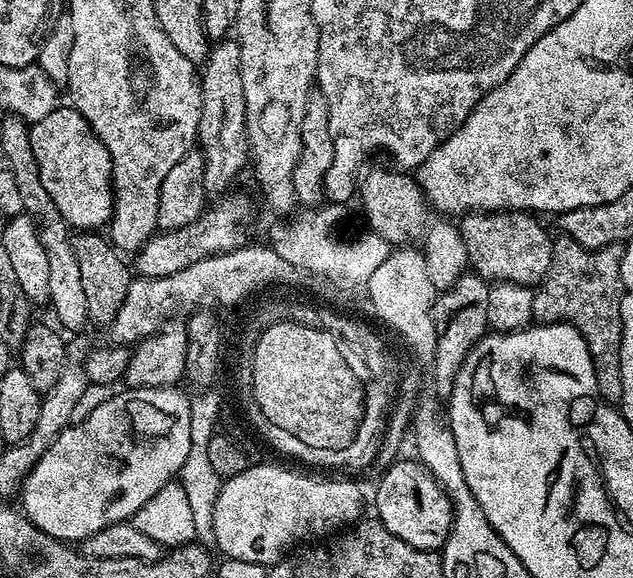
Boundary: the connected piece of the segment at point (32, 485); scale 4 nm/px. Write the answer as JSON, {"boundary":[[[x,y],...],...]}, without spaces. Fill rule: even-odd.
{"boundary":[[[137,386],[135,388],[124,388],[121,394],[120,391],[113,393],[111,398],[107,398],[105,402],[98,404],[98,408],[94,408],[94,412],[90,412],[90,416],[86,416],[84,422],[72,422],[71,425],[65,427],[61,434],[52,441],[50,448],[46,448],[46,452],[40,457],[33,470],[28,473],[28,479],[23,484],[23,513],[28,521],[33,522],[42,532],[69,544],[79,544],[94,532],[98,532],[115,522],[129,521],[132,515],[138,512],[138,508],[142,508],[142,504],[146,504],[146,500],[150,500],[150,496],[157,494],[167,482],[173,481],[179,475],[180,469],[186,464],[186,460],[190,456],[191,419],[192,402],[176,386]]]}

